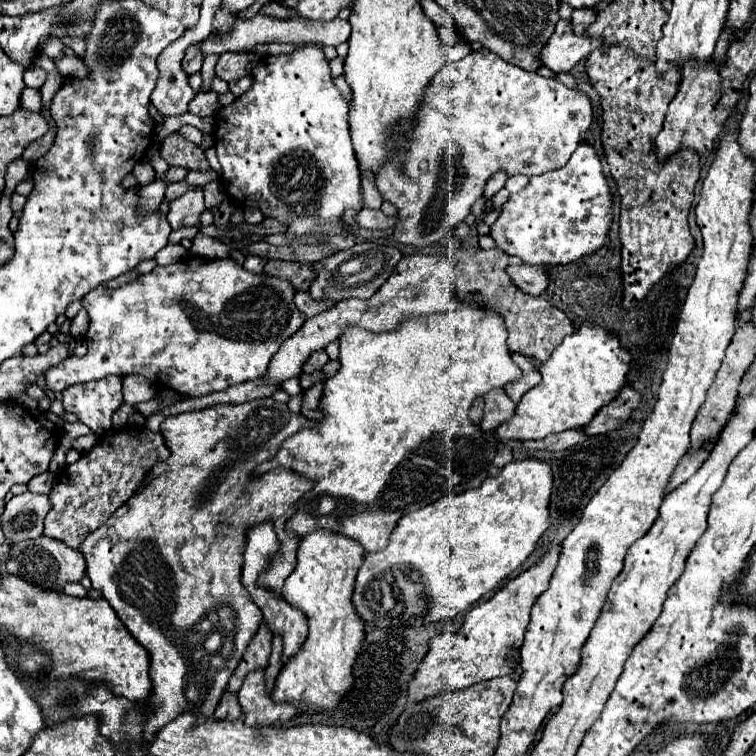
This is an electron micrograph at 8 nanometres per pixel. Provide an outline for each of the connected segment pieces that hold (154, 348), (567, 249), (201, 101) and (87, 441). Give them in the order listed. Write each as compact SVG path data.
M198 256L184 258L170 266L156 266L152 272L114 290L106 286L94 288L82 300L82 306L90 316L90 330L86 334L88 354L84 358L70 356L58 366L52 366L46 372L46 390L62 392L74 384L110 374L142 374L158 386L168 384L168 388L182 396L200 398L260 378L282 342L304 324L302 312L294 306L294 292L296 290L288 280L264 272L252 274L232 258L208 260Z
M580 144L564 168L532 178L524 190L506 200L498 220L490 226L490 236L502 252L520 258L526 264L570 264L604 246L612 224L612 198L596 150L590 144Z
M208 90L208 92L200 92L194 100L192 100L188 107L188 112L196 114L196 116L214 117L217 111L221 108L218 101L218 94Z
M89 434L77 438L73 442L72 447L79 453L84 453L84 450L85 452L91 450L91 448L94 447L94 444L96 444L96 442L98 442L98 436L96 434Z

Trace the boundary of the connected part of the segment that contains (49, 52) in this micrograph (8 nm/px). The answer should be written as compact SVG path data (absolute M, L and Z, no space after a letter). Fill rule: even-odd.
M50 36L50 38L42 44L40 52L42 52L44 56L48 56L48 58L58 58L58 56L62 56L62 48L64 48L64 44L60 42L60 38Z

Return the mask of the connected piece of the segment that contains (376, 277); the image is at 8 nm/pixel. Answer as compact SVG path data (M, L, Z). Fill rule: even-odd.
M358 242L356 248L342 250L330 258L324 258L314 264L316 280L310 286L310 296L316 300L344 300L344 298L370 298L394 272L400 262L402 252L388 244L376 242Z

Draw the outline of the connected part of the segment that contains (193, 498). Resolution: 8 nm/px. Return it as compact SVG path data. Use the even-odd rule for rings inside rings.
M262 398L262 400L244 402L244 404L216 404L216 406L208 406L208 408L204 408L204 410L190 410L190 412L184 412L184 414L178 414L178 416L172 416L172 418L164 420L164 422L160 424L160 434L164 436L164 442L166 442L166 446L168 446L168 450L170 450L170 458L164 460L164 462L158 462L154 468L150 468L150 472L146 474L144 482L142 482L142 484L138 486L138 490L134 492L134 496L132 496L122 508L118 508L118 510L110 516L110 520L106 520L100 528L88 534L84 539L84 544L80 546L80 552L84 554L86 564L88 564L86 576L90 578L94 590L102 592L102 598L110 602L110 606L114 608L114 612L118 614L118 618L122 620L122 624L128 628L128 632L132 634L132 638L138 640L138 644L142 644L142 646L146 648L146 652L150 654L152 692L150 692L150 698L144 702L144 704L148 704L148 708L150 708L150 716L148 716L148 720L146 720L146 724L144 724L144 740L146 740L146 742L152 742L154 736L156 736L156 732L158 732L162 726L166 726L168 722L172 722L174 718L178 718L178 716L184 714L184 712L200 712L202 716L210 718L210 716L214 714L214 710L216 710L220 698L222 698L222 692L224 692L224 688L226 688L226 684L228 684L228 680L230 680L234 668L236 668L238 662L242 660L242 654L244 654L244 650L246 650L250 638L252 638L252 636L256 634L256 630L260 628L260 624L258 624L258 608L246 608L246 588L244 588L242 582L240 582L242 564L244 564L242 552L244 552L244 548L246 548L246 532L248 532L248 528L252 528L252 526L256 526L256 524L262 524L264 520L266 520L266 522L272 522L274 528L276 528L278 540L282 540L282 548L272 556L272 562L266 566L266 570L264 570L264 574L262 574L260 584L262 584L264 588L268 588L268 590L272 590L272 594L280 596L280 590L282 590L284 580L286 580L286 578L292 574L292 570L296 568L296 550L298 550L298 544L300 544L302 538L296 536L292 530L286 530L284 526L286 526L286 522L292 518L292 514L296 512L296 502L298 502L306 492L312 490L314 482L312 482L310 478L302 476L302 474L296 474L296 472L288 470L288 468L276 468L276 470L264 472L264 474L260 474L260 476L256 476L256 478L252 476L252 472L254 472L254 468L256 468L258 464L262 464L262 462L266 462L268 458L272 458L272 456L278 452L280 444L282 444L286 438L290 438L292 434L296 434L296 432L302 430L302 428L314 428L316 424L318 424L316 420L310 420L310 418L306 418L306 416L302 416L302 414L290 412L286 404L276 402L274 398ZM220 606L226 606L226 608L230 610L230 624L216 626L216 624L220 624L220 620L216 622L216 610L218 610Z

